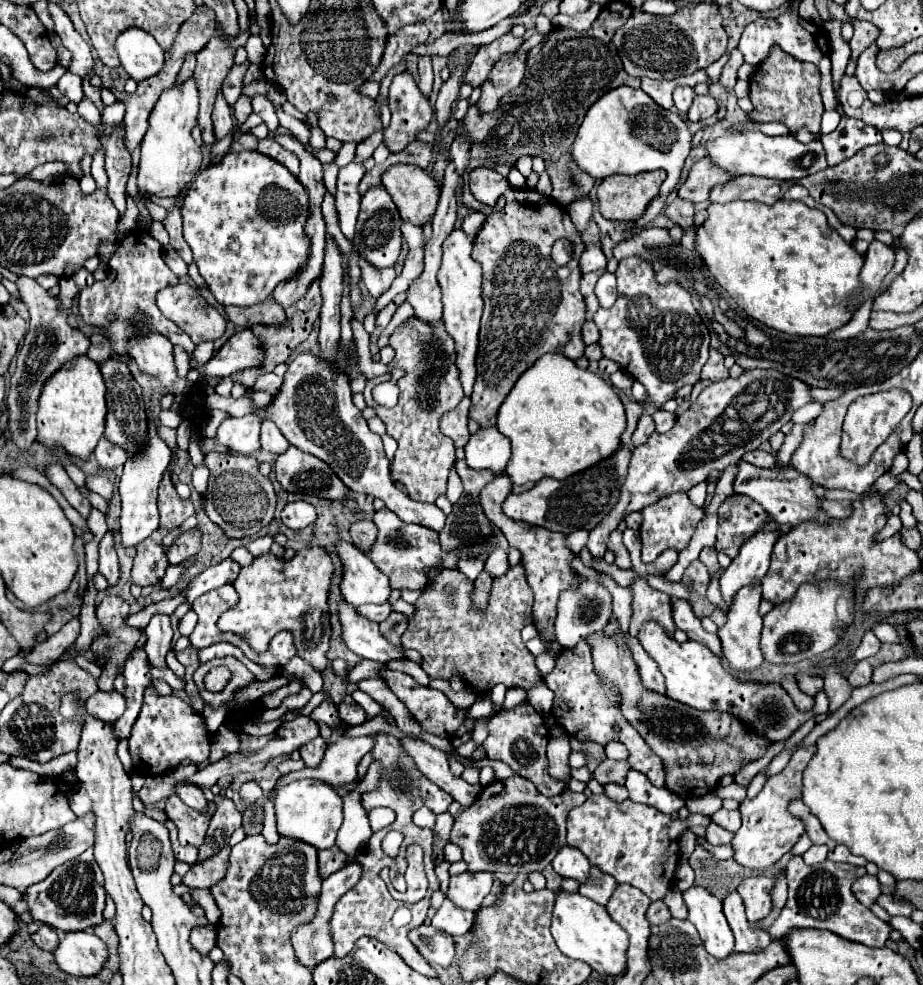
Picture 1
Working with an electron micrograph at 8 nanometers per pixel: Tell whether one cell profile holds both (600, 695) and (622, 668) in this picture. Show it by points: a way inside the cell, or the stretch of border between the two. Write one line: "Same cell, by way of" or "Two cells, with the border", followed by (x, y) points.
Two cells, with the border (587, 640), (591, 645), (596, 673), (603, 679), (603, 684), (617, 687), (624, 717), (640, 733)

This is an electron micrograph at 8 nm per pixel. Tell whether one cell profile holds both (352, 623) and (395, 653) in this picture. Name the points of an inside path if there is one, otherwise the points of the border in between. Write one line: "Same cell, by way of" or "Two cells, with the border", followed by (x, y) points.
Same cell, by way of (374, 639)

